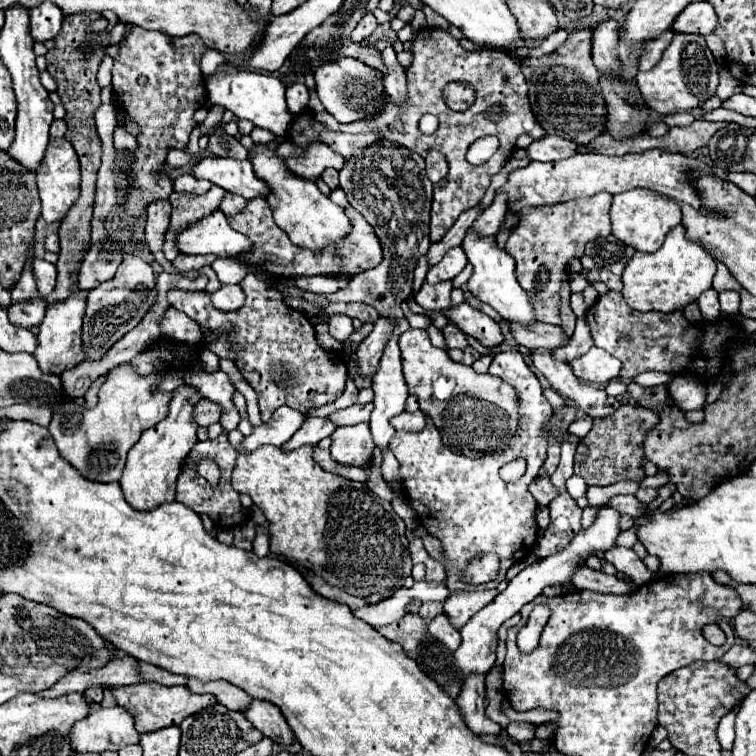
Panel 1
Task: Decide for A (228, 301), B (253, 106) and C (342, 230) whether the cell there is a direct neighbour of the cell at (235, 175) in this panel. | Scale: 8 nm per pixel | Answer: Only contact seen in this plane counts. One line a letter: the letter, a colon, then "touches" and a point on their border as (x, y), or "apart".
A: apart
B: apart
C: touches (260, 178)

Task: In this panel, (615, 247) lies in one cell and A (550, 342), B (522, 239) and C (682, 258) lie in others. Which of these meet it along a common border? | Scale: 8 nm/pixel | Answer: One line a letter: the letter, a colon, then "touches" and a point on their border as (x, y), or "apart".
A: apart
B: touches (594, 240)
C: touches (627, 262)

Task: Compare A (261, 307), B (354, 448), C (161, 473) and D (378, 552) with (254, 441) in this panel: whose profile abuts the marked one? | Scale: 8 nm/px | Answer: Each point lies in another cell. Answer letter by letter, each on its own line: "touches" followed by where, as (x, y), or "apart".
A: touches (287, 406)
B: apart
C: apart
D: touches (258, 446)

